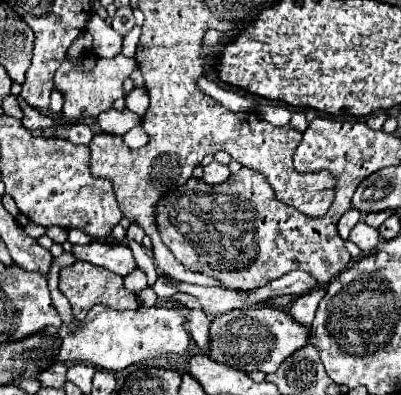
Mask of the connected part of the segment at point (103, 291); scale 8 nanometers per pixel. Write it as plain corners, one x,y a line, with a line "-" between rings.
75,262
71,266
61,268
58,288
61,290
61,294
71,302
73,316
77,320
85,318
87,310
93,308
97,302
101,302
101,304
105,304
105,306
109,306
113,310
137,310
139,308
137,296
133,292
125,290
123,276
113,274
111,270
105,270
101,266
93,266
89,262

